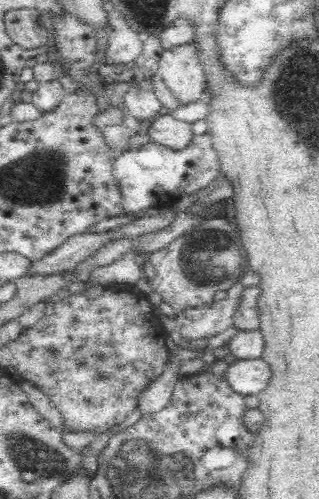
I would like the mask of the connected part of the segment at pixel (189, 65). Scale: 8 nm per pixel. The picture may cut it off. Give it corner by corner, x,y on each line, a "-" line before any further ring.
192,44
162,52
157,73
177,104
190,104
205,97
204,70
193,54

